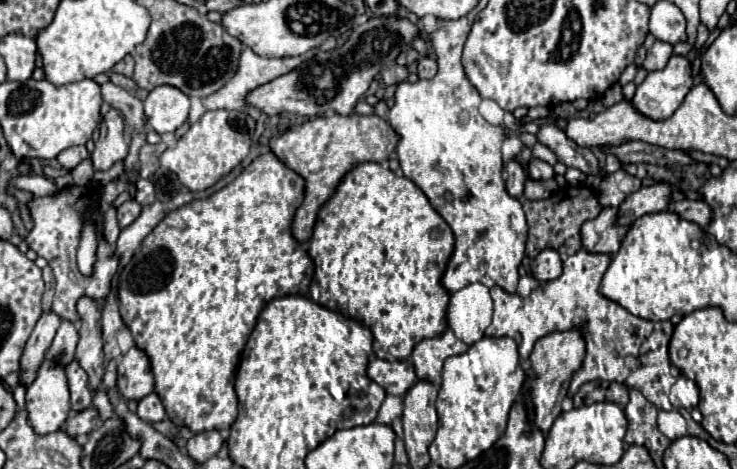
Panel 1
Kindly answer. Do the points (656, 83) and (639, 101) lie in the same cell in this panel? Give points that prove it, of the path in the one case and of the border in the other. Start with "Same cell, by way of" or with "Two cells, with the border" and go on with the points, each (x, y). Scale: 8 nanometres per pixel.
Same cell, by way of (639, 92)

